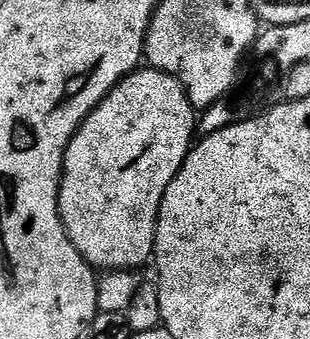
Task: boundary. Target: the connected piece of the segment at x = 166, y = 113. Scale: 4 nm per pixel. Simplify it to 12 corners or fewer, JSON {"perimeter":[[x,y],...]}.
{"perimeter":[[126,75],[63,158],[59,216],[103,273],[154,256],[197,111]]}

